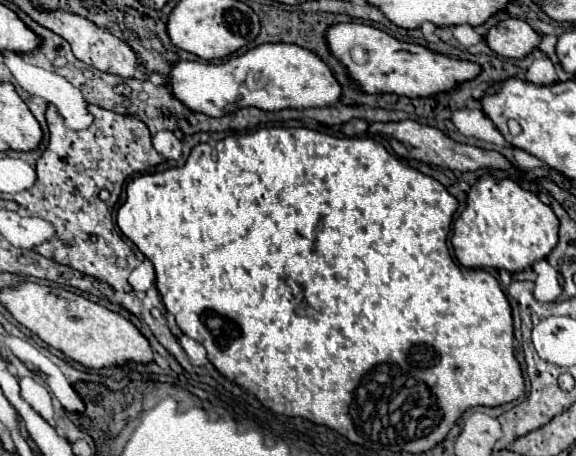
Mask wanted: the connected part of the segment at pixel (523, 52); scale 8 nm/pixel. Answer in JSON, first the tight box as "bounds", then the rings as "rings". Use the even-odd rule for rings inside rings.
{"bounds":[485,18,541,58],"rings":[[[507,18],[489,28],[485,34],[485,44],[501,56],[523,58],[537,48],[539,38],[541,34],[537,34],[527,22]]]}

